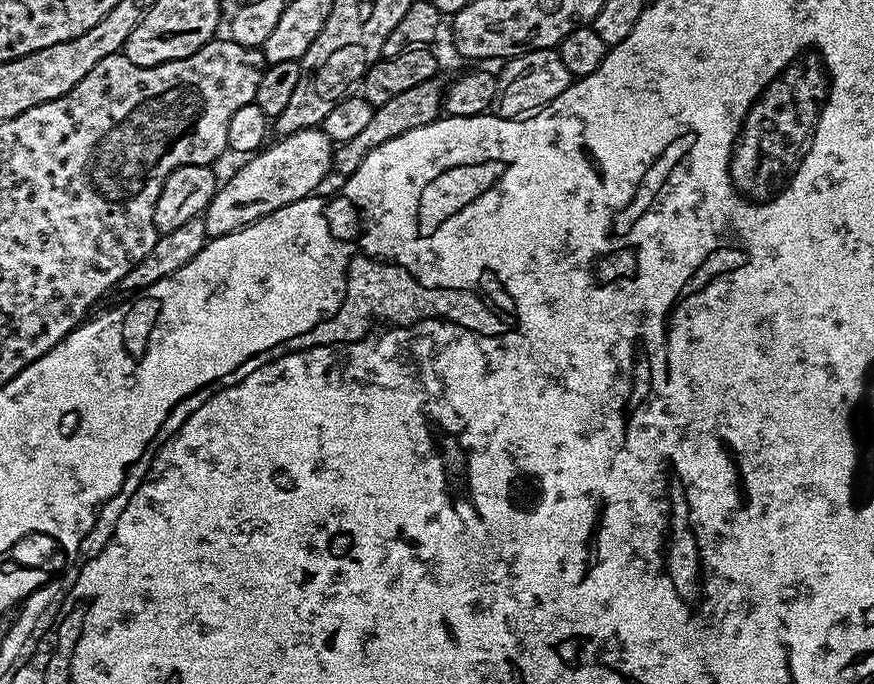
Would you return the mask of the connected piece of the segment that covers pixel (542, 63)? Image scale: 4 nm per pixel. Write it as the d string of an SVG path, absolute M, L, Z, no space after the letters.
M556 48L530 50L512 60L503 61L501 68L504 69L499 69L496 78L496 97L491 111L507 120L531 116L538 109L554 102L554 98L558 98L562 90L569 88L574 79L570 70L566 70L566 65L562 63L562 58Z

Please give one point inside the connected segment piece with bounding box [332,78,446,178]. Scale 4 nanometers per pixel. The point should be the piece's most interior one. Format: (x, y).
(422, 104)

